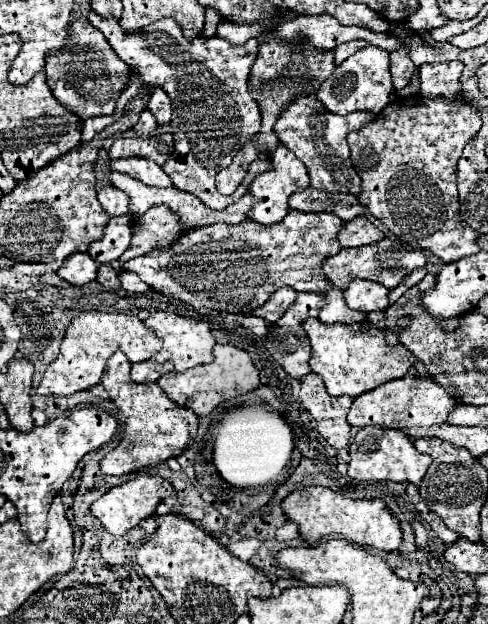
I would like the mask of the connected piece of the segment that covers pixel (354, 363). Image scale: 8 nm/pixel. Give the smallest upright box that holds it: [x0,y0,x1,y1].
[303,318,429,398]

